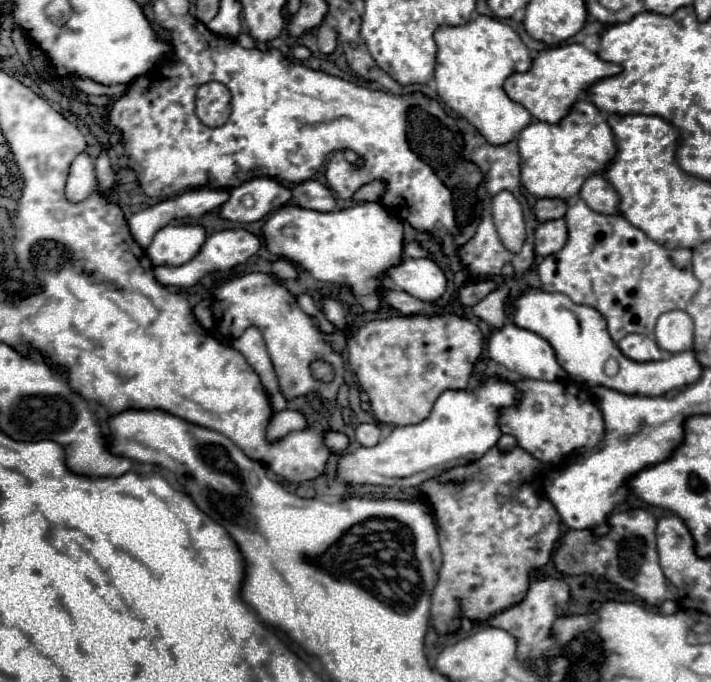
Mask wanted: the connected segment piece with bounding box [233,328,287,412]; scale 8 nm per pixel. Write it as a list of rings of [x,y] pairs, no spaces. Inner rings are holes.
[[[247,328],[243,332],[243,336],[235,338],[235,344],[233,344],[245,358],[247,362],[253,366],[253,370],[259,374],[267,394],[269,394],[269,400],[271,400],[271,406],[275,412],[283,410],[287,406],[287,400],[285,396],[279,392],[279,384],[277,384],[277,376],[273,372],[273,364],[269,360],[269,354],[265,350],[265,342],[263,342],[263,336],[257,328]]]

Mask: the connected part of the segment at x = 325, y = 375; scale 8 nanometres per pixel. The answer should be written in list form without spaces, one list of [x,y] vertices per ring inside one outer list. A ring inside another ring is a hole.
[[[313,362],[311,371],[314,378],[324,382],[329,382],[333,378],[333,368],[329,364],[325,364],[325,362]]]

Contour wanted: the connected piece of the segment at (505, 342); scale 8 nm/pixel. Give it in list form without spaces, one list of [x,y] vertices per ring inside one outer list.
[[[513,324],[505,326],[499,332],[493,332],[487,340],[487,356],[491,356],[493,362],[505,366],[507,370],[515,372],[521,378],[533,378],[533,380],[549,380],[549,382],[565,382],[569,380],[567,372],[557,364],[557,356],[551,348],[551,344],[537,336],[535,332],[517,328]]]

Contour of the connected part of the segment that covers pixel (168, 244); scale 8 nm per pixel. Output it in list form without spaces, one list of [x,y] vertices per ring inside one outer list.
[[[169,224],[161,228],[145,250],[153,264],[179,266],[189,262],[205,244],[207,232],[201,224]]]

